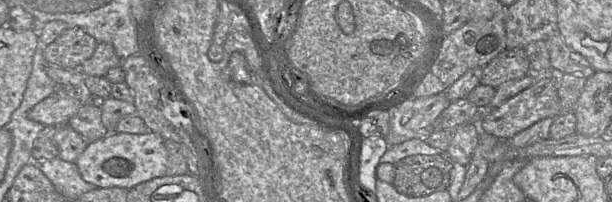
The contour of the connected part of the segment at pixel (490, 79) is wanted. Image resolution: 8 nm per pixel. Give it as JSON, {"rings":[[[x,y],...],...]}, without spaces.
{"rings":[[[505,49],[483,67],[480,84],[495,89],[501,84],[525,77],[530,62],[523,49]]]}

